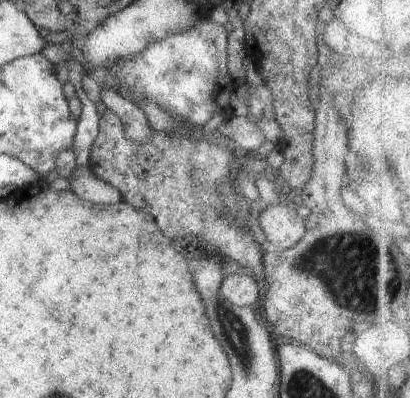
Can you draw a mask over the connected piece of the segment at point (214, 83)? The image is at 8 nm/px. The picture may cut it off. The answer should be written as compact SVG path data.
M202 16L189 31L178 32L173 36L167 36L162 40L150 43L142 52L133 57L114 62L107 65L110 74L115 75L127 89L131 90L134 97L147 97L155 102L153 105L160 106L167 113L174 116L179 124L187 121L187 127L201 131L205 125L219 109L224 108L227 116L233 115L233 109L229 105L229 97L238 86L229 76L227 70L227 37L229 32L225 26Z

